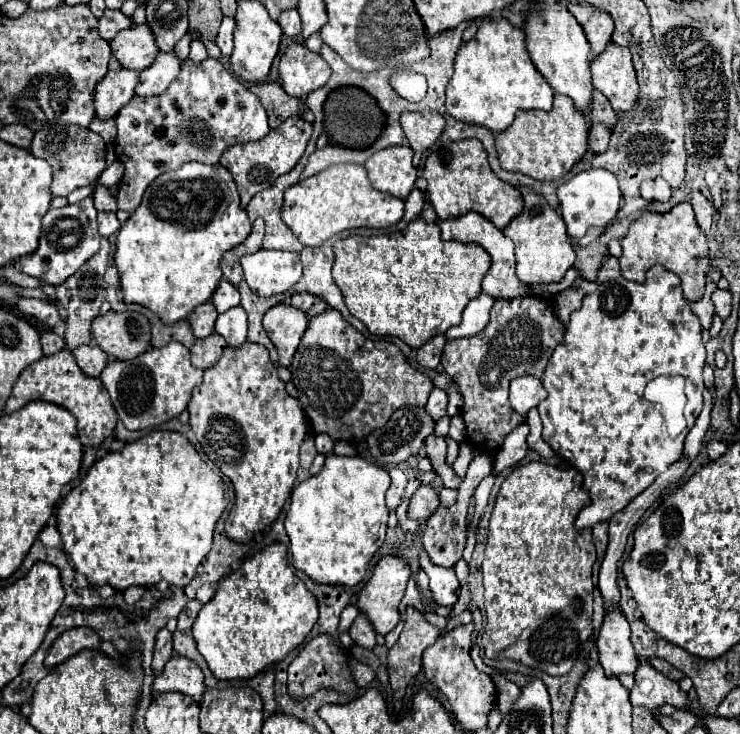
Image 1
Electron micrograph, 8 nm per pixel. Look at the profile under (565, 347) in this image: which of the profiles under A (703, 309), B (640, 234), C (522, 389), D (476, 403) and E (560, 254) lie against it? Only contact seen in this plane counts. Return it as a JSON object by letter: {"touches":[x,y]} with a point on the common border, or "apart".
{"A":{"touches":[696,316]},"B":{"touches":[666,269]},"C":{"touches":[546,391]},"D":{"touches":[552,352]},"E":"apart"}

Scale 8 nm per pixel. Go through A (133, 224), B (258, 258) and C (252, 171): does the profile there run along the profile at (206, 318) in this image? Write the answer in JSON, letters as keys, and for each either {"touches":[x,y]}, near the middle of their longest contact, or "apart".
{"A":{"touches":[196,306]},"B":"apart","C":"apart"}

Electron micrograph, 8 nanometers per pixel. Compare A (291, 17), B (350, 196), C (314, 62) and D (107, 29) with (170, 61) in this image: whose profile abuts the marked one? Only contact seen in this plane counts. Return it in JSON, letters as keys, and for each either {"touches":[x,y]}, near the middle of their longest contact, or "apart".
{"A":"apart","B":"apart","C":"apart","D":"apart"}

